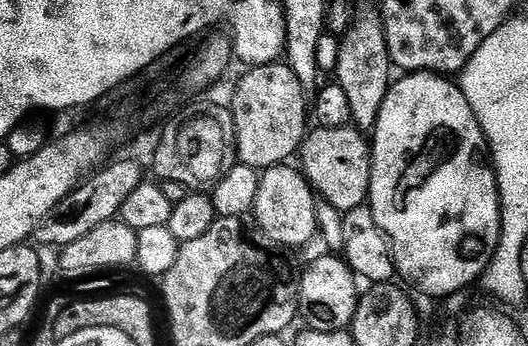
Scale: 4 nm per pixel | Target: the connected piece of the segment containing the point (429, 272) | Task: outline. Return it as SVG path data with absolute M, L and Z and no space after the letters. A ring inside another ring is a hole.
M409 73L390 86L387 97L383 101L383 109L379 109L377 125L371 132L371 181L369 182L369 198L367 206L373 212L379 229L383 229L393 249L393 262L397 264L400 278L410 279L421 291L429 295L448 297L457 291L465 291L473 282L480 280L489 267L489 262L497 252L497 244L501 242L501 194L497 191L497 173L493 170L491 156L487 150L485 134L467 101L460 86L452 78L444 74Z

